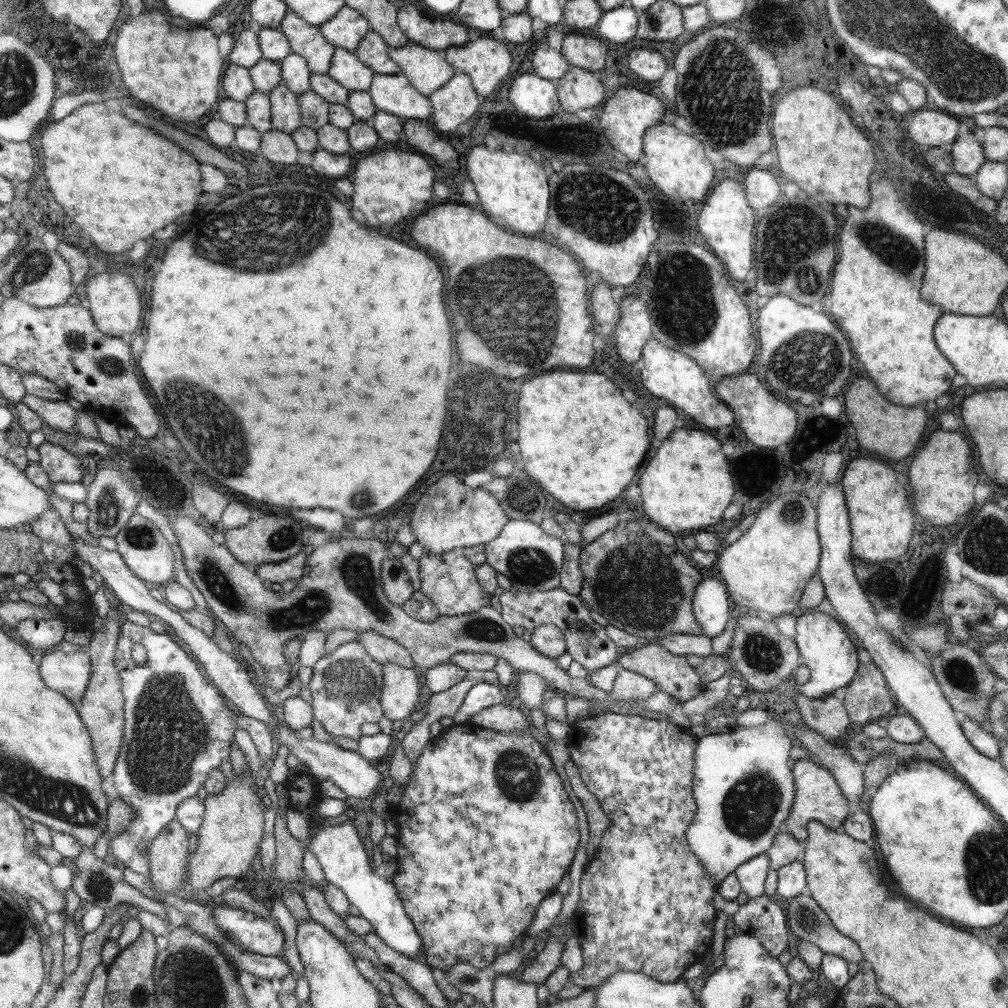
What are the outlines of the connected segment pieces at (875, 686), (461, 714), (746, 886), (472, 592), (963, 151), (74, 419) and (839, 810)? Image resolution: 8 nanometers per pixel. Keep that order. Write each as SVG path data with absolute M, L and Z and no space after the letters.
M857 648L860 670L851 684L847 686L844 696L844 708L850 716L851 723L870 723L880 720L880 716L888 716L892 710L892 698L888 692L887 680L882 672L876 670L876 664L865 648Z
M485 681L477 683L468 691L464 702L453 717L453 722L455 725L467 723L480 710L506 702L505 700L506 698L502 695L500 687L486 683Z
M761 854L759 857L752 858L751 861L744 863L736 870L741 891L745 892L750 899L764 895L765 882L770 870L770 858L767 854Z
M463 549L450 550L440 556L425 553L420 557L419 564L421 592L434 603L440 616L461 616L491 606L491 595L483 590L475 566L463 555Z
M962 136L956 139L956 142L953 142L949 148L954 160L953 171L962 177L973 178L987 160L982 144L978 144L972 136Z
M28 394L24 399L50 426L62 431L80 434L78 429L78 411L68 401L48 400L44 397Z
M803 759L794 764L796 780L796 800L792 805L791 816L786 820L784 831L792 834L796 840L804 843L808 836L808 823L818 821L832 830L841 831L844 818L848 818L848 800L842 796L836 777L822 764L816 764L812 760Z

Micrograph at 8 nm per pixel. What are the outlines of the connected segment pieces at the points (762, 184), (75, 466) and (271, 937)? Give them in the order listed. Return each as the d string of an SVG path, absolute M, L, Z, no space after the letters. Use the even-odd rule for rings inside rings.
M766 169L752 170L752 172L748 172L746 182L742 182L748 190L747 200L754 210L768 208L780 194L778 182L772 176L772 172L774 172L772 169L769 172L766 172Z
M46 441L38 448L41 460L39 464L48 472L50 481L56 482L82 482L84 480L84 461L62 445Z
M224 904L212 909L212 917L216 927L220 927L228 940L240 947L240 951L264 956L284 955L284 932L274 917L264 919L252 911Z

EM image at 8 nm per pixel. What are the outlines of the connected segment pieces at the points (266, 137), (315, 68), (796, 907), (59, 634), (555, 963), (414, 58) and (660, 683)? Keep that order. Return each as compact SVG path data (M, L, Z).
M270 130L262 135L261 150L270 162L294 164L298 160L299 147L292 136L283 131Z
M288 9L280 29L291 44L291 52L305 58L312 73L330 73L335 46L322 36L319 26L304 22L296 12Z
M808 893L790 900L785 917L796 936L815 944L825 954L834 954L848 962L859 963L865 959L858 944L836 930L830 917Z
M63 619L24 620L16 629L25 645L43 653L56 649L68 634L67 622Z
M549 937L546 940L544 950L537 954L532 964L524 968L522 982L534 983L535 985L543 984L546 978L561 965L564 949L564 941L560 941L556 937Z
M414 42L391 48L390 55L402 67L401 73L422 95L430 96L435 90L442 89L458 72L442 52Z
M651 642L648 646L639 650L633 648L627 651L622 651L617 663L622 669L626 669L636 674L645 676L652 680L658 691L668 693L674 699L685 702L694 699L702 692L702 678L690 663L687 662L686 656L674 655L670 651L660 647L656 642Z

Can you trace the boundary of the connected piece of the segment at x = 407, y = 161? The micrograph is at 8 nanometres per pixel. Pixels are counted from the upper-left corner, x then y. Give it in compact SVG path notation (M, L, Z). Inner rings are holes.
M386 149L377 153L370 153L360 159L354 168L354 196L352 206L362 212L366 222L372 226L380 224L396 224L402 218L410 216L414 208L422 208L432 198L432 184L434 184L434 170L430 164L416 156L416 152L399 149Z

